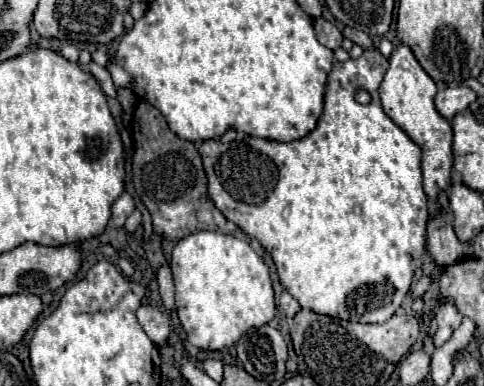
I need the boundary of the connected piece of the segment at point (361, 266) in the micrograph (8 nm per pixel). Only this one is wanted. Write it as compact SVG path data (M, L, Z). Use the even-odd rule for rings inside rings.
M378 50L364 52L358 60L334 62L332 72L328 74L328 84L326 84L326 94L324 94L324 112L318 120L318 126L308 136L304 136L300 140L274 142L274 140L262 140L262 138L254 138L254 136L240 136L230 144L222 144L220 140L206 140L198 146L198 154L202 156L204 172L208 178L208 198L226 216L226 220L234 222L248 236L254 236L270 252L282 286L300 302L300 306L308 308L316 314L326 314L326 316L334 316L334 318L342 318L342 320L350 320L350 322L366 322L366 324L382 324L396 312L396 308L402 304L404 296L410 290L414 272L422 264L420 262L422 256L426 254L428 198L422 190L420 148L382 110L378 89L386 70L388 70L388 60ZM359 88L367 88L365 90L372 94L370 104L362 106L354 100L355 91Z

